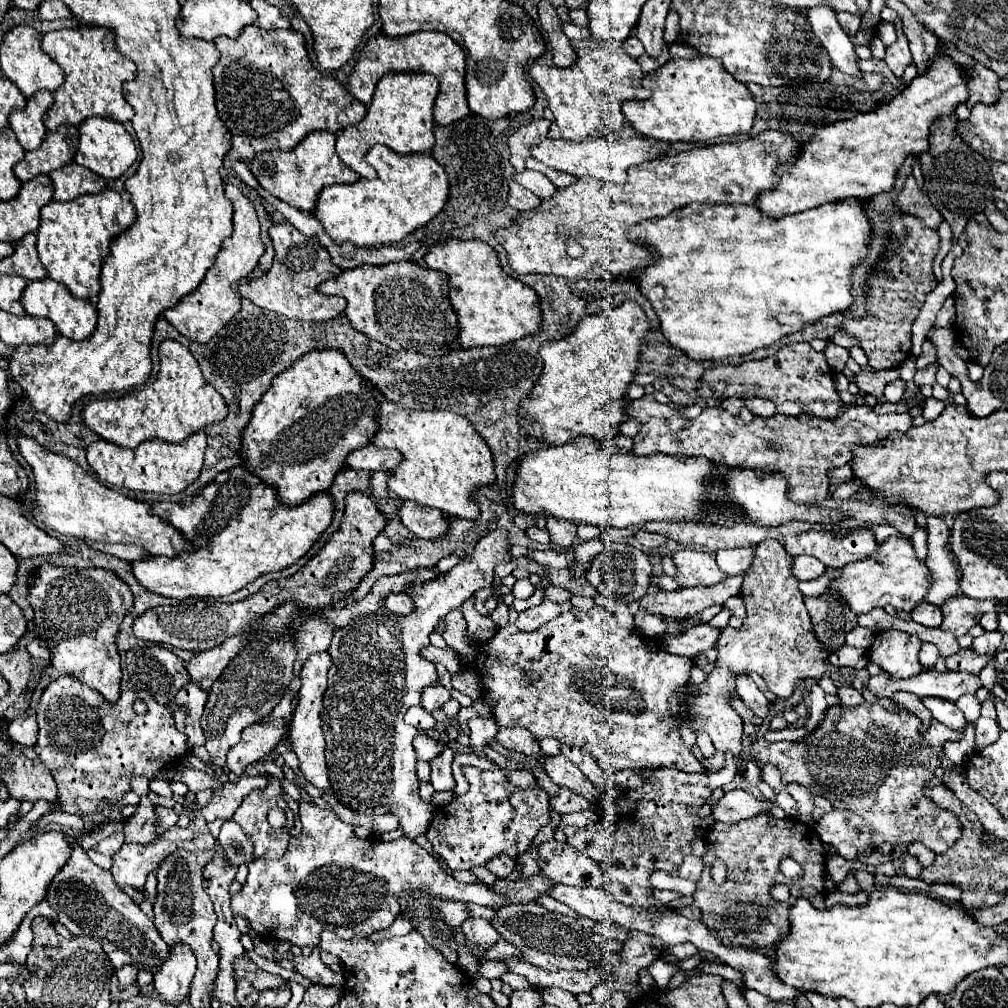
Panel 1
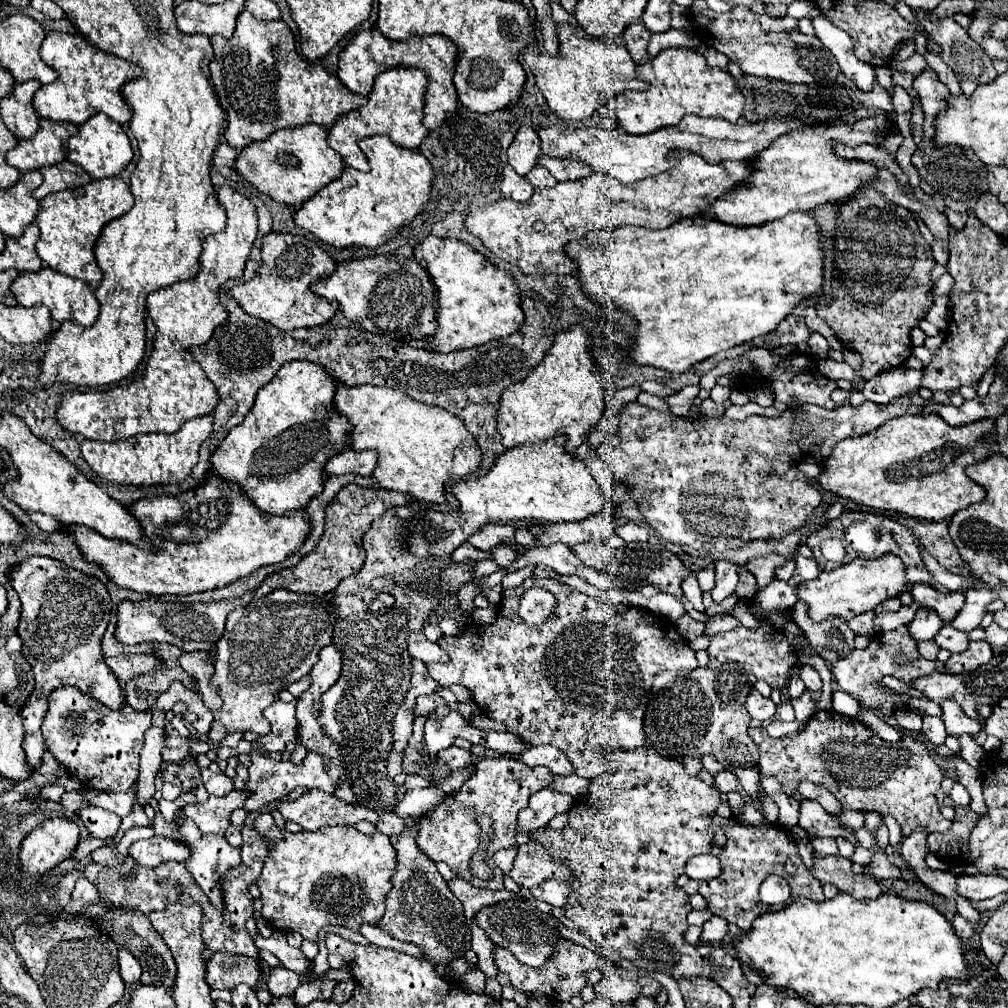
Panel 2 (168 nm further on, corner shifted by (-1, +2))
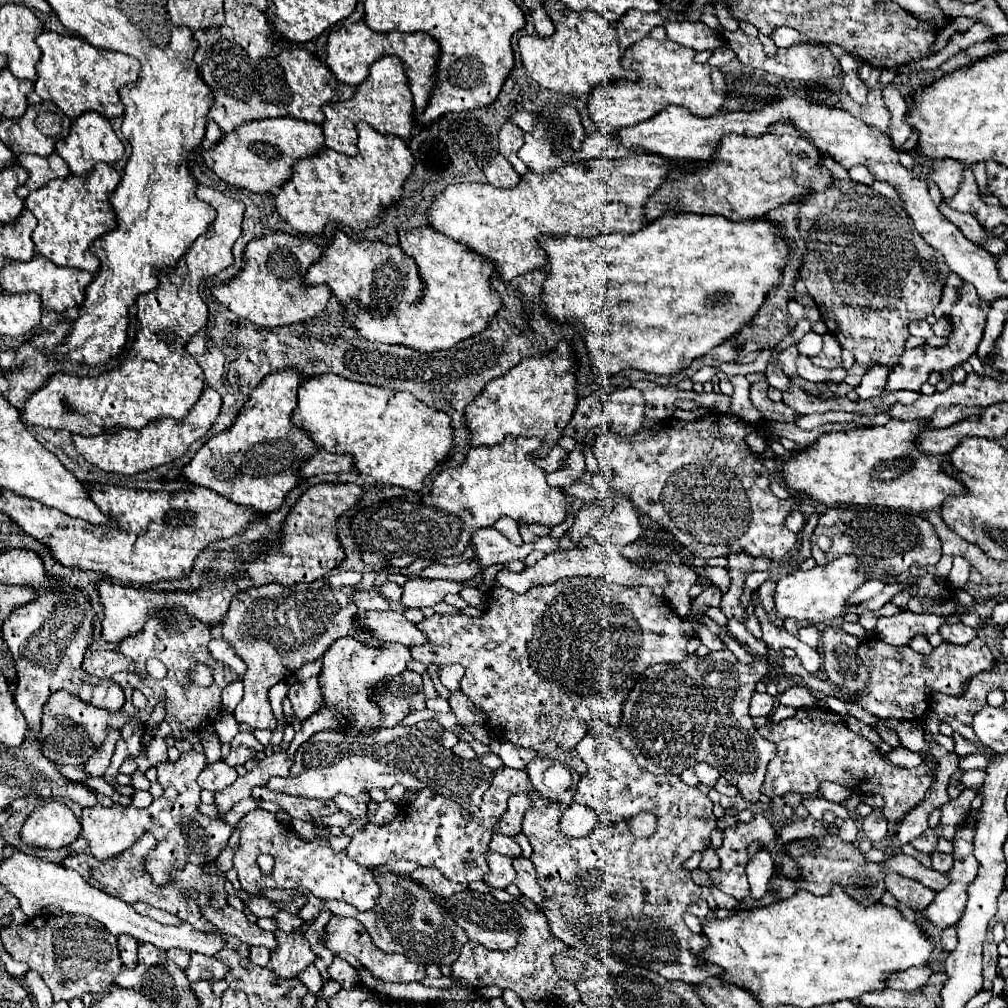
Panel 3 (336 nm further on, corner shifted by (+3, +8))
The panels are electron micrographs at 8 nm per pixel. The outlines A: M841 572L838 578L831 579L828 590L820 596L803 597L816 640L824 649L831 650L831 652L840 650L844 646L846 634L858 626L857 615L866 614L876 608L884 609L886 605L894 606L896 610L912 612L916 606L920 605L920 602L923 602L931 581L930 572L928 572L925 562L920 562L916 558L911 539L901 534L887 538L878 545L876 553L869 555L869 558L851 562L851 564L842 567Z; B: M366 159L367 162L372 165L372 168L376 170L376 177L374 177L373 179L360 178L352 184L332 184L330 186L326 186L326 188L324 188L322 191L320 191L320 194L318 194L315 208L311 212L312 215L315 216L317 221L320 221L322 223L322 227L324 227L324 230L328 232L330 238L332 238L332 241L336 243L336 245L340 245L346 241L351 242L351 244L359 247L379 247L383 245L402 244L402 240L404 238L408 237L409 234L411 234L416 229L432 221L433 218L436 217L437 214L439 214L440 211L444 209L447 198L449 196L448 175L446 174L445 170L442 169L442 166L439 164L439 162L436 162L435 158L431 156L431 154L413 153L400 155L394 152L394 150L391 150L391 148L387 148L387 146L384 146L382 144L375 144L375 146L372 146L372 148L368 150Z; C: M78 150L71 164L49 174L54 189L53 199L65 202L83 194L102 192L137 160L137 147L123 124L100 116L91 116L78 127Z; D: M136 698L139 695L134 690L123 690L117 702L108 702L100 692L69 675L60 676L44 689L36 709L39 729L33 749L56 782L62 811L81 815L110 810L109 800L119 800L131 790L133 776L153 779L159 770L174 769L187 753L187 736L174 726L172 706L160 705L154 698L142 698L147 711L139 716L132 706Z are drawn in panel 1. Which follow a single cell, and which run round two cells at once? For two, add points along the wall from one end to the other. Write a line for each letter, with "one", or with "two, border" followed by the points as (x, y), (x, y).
A: two, border (827, 590), (834, 592), (856, 615)
B: one
C: two, border (73, 161), (91, 169), (110, 182)
D: one

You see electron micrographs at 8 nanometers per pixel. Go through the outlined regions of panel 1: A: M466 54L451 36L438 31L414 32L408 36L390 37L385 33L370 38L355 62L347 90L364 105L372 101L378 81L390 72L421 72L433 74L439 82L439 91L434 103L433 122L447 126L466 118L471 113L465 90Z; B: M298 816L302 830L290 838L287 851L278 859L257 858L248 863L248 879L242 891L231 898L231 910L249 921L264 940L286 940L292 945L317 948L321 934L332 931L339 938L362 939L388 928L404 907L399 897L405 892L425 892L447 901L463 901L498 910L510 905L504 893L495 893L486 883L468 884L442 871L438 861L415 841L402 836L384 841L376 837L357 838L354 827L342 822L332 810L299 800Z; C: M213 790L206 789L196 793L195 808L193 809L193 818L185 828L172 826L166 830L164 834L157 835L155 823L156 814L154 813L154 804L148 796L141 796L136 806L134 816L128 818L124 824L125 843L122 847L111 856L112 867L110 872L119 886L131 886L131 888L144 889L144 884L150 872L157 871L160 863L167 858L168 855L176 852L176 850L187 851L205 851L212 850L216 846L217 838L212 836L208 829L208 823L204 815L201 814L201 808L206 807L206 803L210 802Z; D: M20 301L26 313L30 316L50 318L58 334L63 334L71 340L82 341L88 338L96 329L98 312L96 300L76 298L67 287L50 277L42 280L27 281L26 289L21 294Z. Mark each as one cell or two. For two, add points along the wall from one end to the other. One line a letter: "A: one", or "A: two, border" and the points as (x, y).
A: one
B: one
C: two, border (157, 835), (147, 843), (125, 843)
D: one

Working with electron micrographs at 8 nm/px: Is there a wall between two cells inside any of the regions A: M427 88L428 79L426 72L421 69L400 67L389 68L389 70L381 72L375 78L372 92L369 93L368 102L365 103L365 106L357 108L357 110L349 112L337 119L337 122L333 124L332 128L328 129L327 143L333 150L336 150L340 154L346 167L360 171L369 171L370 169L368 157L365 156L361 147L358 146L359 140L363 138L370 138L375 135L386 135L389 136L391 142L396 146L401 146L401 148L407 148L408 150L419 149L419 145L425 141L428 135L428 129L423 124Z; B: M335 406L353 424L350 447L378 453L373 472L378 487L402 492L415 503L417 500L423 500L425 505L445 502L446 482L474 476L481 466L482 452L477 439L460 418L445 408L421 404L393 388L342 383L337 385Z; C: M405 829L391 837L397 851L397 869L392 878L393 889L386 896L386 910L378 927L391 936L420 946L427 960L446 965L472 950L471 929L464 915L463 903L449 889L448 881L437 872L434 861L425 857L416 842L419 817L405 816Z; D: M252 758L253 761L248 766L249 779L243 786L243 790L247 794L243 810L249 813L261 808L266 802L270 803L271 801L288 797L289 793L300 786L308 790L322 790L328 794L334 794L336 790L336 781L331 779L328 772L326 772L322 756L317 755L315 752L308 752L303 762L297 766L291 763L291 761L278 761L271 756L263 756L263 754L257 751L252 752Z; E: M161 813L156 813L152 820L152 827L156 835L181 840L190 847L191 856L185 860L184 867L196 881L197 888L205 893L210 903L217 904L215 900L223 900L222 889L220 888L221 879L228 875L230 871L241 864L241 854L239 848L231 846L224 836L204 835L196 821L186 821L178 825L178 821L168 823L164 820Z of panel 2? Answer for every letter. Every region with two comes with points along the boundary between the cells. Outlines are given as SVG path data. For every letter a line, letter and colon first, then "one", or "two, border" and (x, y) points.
A: one
B: one
C: one
D: one
E: one

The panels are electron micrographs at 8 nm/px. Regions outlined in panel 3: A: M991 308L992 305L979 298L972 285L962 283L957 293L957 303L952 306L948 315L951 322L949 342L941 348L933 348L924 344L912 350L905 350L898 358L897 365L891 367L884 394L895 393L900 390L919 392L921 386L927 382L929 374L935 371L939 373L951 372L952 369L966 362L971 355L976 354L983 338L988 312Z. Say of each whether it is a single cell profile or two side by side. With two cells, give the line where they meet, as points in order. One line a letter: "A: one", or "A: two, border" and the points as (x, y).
A: one

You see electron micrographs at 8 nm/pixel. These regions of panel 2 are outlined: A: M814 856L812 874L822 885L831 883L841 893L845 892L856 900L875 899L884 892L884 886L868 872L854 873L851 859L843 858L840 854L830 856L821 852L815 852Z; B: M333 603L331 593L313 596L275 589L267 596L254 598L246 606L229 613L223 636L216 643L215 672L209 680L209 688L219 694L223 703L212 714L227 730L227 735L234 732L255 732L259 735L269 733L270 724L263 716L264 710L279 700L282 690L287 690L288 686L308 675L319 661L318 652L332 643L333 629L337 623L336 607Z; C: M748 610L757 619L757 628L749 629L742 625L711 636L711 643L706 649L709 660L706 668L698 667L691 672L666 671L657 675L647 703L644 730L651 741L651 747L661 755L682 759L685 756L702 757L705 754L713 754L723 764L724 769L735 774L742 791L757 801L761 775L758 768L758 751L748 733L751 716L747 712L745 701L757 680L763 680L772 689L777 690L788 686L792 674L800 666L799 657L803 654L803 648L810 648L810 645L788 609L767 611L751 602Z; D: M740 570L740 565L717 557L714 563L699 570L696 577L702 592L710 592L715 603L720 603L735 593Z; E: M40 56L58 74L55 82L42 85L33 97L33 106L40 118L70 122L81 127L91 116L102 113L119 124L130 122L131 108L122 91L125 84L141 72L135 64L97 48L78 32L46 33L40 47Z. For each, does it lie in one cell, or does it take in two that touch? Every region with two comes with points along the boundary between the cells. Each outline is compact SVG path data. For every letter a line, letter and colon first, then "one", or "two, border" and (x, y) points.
A: one
B: one
C: one
D: two, border (714, 563), (715, 582), (710, 592)
E: one

